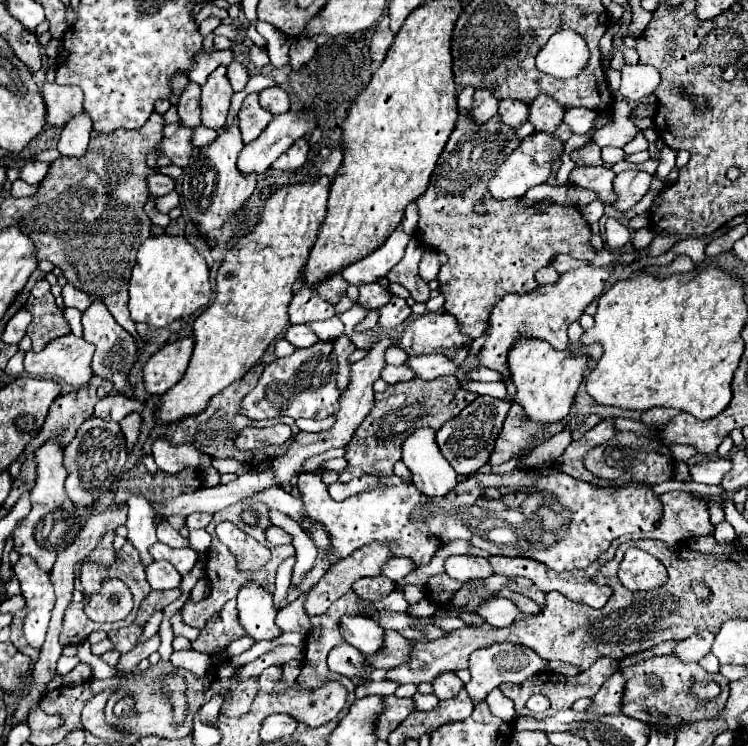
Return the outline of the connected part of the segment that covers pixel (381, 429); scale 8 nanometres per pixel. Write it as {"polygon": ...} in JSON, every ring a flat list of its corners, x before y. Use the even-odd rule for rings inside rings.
{"polygon":[[442,376,436,380,420,380,412,378,404,384,388,386,386,392,376,394,376,404,368,418,356,428,352,440,346,446,344,458,348,460,348,466,340,472,340,480,348,482,352,478,360,478,362,474,372,474,378,478,392,476,394,462,402,456,402,442,418,428,432,428,440,430,446,420,454,418,460,410,464,410,472,400,476,400,478,394,466,392,458,386,456,376]]}

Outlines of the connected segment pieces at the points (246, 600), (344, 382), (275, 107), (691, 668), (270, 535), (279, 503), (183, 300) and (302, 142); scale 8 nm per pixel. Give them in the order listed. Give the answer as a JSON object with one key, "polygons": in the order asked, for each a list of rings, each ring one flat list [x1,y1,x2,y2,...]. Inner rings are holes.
{"polygons":[[[246,584,238,594,238,620,244,632,254,640,274,640,282,634,274,618,272,594,264,592,258,584]],[[338,336,334,342,334,352,338,356,338,368,340,368,340,390,344,390,348,386,348,372,350,372,350,364,348,364,348,356,356,350,356,346,350,342,348,336]],[[274,86,274,88,266,88,260,92,260,106,272,114,280,114,280,112,288,112,290,108,290,96,284,88]],[[654,656,654,658,648,658,648,660,640,660,638,664,632,664,632,666,620,666,618,672,622,672,622,676,626,680,620,712,630,716,630,718,636,718,636,720,640,720,640,722,644,722,648,726,676,728,682,722,710,720,712,716,718,716,718,714,712,714,712,708,724,708,726,700,728,700,728,694,730,694,728,680,722,674,710,674,710,672,702,670,698,664,684,664,680,660,676,662,674,656],[652,674,662,678,662,682,664,682,660,692,652,692,646,686,646,680],[696,680,714,680,714,682,718,682,718,686,722,688,720,696,712,704,710,702,708,704,700,704,694,696,690,696,690,688,692,688,692,684]],[[270,526,270,528,266,528,266,540,270,542,270,544,290,544,292,542,292,536,288,536,282,528,278,528,278,526]],[[272,486,272,488,266,488,262,492,256,492,252,494,250,498,246,498,248,502,254,502,254,500,260,500,264,502,266,506,272,506,276,510,282,510,286,514,290,514,298,524,300,524,300,498,294,498,292,494,284,492,280,486]],[[186,236,148,238,136,256,130,278,130,320,164,328,174,320,182,320,212,304,212,288,208,280,206,260,196,252]],[[306,138,296,140,296,144,292,144,292,148,288,148,288,152,284,152,274,164,272,168,276,170,296,170,306,162,308,156,308,142]]]}

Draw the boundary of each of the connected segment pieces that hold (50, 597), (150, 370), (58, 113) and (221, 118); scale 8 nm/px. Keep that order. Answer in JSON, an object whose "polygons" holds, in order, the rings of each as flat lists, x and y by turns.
{"polygons":[[[22,556,18,560,14,574,20,580,20,594,24,596,28,610,22,626,24,638,32,648,40,650,48,630,50,612,54,608,54,588,50,576,40,570,34,560,28,560,28,556]],[[180,338,162,346,144,366,144,384,150,394,164,394,170,390,186,372,188,360,192,356,194,340]],[[44,82,44,102,48,104,48,124,62,128,70,118,80,114,82,92,78,86,60,86,56,82]],[[226,66,216,68,206,84,202,86,202,96,200,96,200,120,204,126,212,130,220,130,226,124,226,116,230,110,230,98,232,98,232,86,228,84,228,78,224,76]]]}

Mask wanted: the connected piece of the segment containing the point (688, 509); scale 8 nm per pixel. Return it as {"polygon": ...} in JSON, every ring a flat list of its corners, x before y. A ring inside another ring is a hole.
{"polygon":[[666,492,660,498,664,504,664,516,648,538,662,540,672,546,686,540,688,532,698,538,710,535,715,529,710,523,706,502,696,495,690,492]]}

